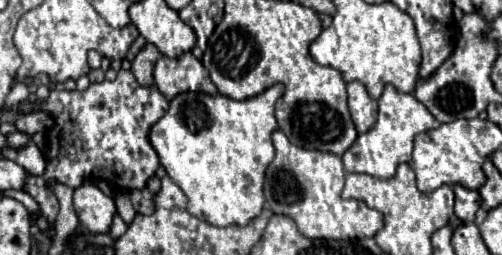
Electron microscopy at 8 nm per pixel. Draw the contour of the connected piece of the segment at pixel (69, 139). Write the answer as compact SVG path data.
M120 70L118 78L112 82L104 80L100 84L90 84L86 92L52 90L44 102L24 100L16 106L16 110L20 114L30 114L42 110L42 106L44 112L54 118L56 126L52 128L52 134L48 132L46 138L46 170L42 176L28 174L24 190L38 202L40 214L48 220L48 224L54 224L58 214L58 200L46 188L46 180L50 178L56 178L70 188L78 188L88 178L106 180L114 190L122 192L130 192L132 188L146 188L148 178L154 176L156 168L160 166L156 150L148 140L148 132L152 124L156 124L156 120L160 120L160 116L164 116L168 110L168 100L154 84L144 88L136 82L130 70Z

